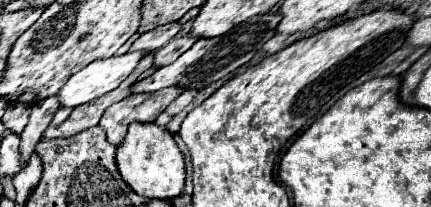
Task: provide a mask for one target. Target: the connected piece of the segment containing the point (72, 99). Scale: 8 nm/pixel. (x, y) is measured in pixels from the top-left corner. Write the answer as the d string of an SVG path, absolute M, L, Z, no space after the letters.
M130 51L120 57L114 55L110 59L98 59L86 65L60 89L58 97L62 107L78 107L106 95L108 91L114 91L134 71L144 55L146 53L142 51Z

